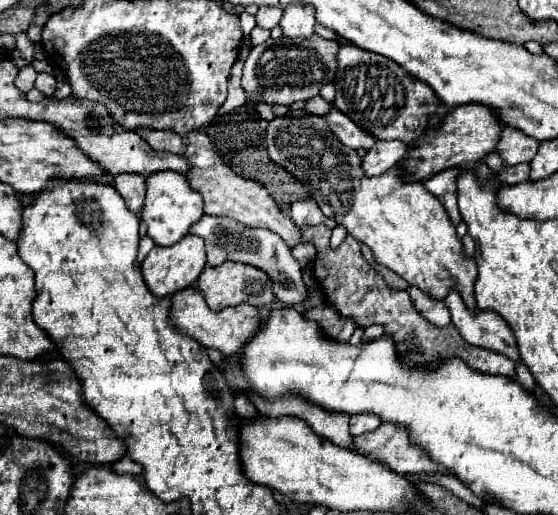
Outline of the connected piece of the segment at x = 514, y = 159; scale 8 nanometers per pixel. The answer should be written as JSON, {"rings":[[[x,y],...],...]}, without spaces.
{"rings":[[[504,127],[504,129],[506,131],[502,131],[500,141],[494,147],[494,151],[502,157],[502,163],[518,165],[518,163],[532,161],[540,143],[536,139],[530,139],[528,135],[522,135],[520,131],[516,131],[512,127]]]}

